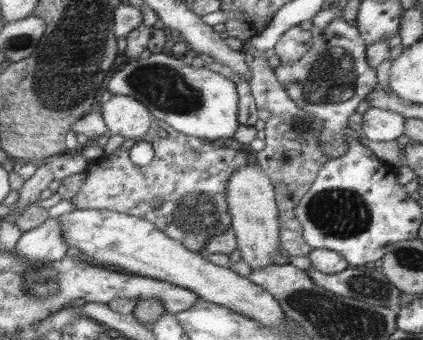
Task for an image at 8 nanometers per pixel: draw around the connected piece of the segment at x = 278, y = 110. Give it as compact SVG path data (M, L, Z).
M247 49L243 53L245 64L249 70L249 94L258 108L270 112L269 118L264 121L264 148L255 152L253 160L260 166L271 180L274 190L274 199L278 210L279 242L280 246L291 256L306 256L310 246L303 240L299 222L295 219L293 209L299 199L307 192L309 186L319 172L321 165L328 157L323 154L325 145L318 145L319 129L323 120L313 116L311 112L301 110L288 97L283 86L276 80L276 71L268 65L262 50Z

